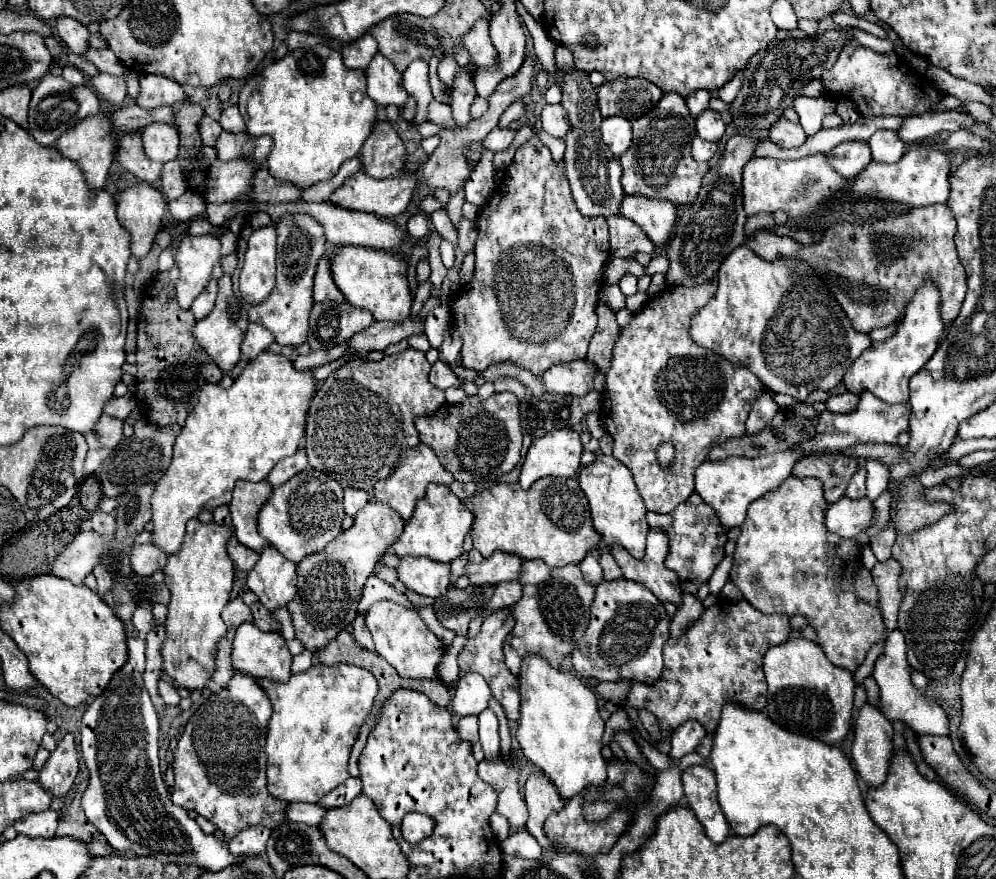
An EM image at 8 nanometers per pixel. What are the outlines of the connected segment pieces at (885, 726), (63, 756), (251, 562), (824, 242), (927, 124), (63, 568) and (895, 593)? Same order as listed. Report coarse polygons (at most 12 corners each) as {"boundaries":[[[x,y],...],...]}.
{"boundaries":[[[865,704],[853,762],[869,788],[885,782],[893,726]],[[73,734],[57,744],[39,782],[65,798],[77,776]],[[235,536],[227,542],[227,554],[235,568],[249,572],[259,554],[239,544]],[[947,204],[835,224],[811,246],[761,228],[763,260],[811,264],[859,332],[925,280],[943,322],[967,278]],[[967,112],[907,116],[897,130],[905,144],[971,128]],[[81,532],[51,574],[83,584],[103,554],[103,538]],[[891,558],[871,570],[887,630],[897,628],[899,564]]]}

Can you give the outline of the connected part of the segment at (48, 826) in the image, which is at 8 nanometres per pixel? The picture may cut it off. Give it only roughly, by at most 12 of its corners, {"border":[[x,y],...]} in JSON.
{"border":[[37,812],[13,828],[29,838],[53,838],[59,814]]}

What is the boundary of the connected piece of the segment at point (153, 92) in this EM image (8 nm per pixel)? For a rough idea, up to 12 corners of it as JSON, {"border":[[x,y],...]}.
{"border":[[143,74],[137,104],[147,110],[189,100],[163,76]]}

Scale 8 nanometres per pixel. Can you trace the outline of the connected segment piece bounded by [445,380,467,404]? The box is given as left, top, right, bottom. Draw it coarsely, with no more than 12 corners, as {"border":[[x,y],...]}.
{"border":[[459,386],[445,390],[447,402],[459,404],[467,398],[465,390]]}

